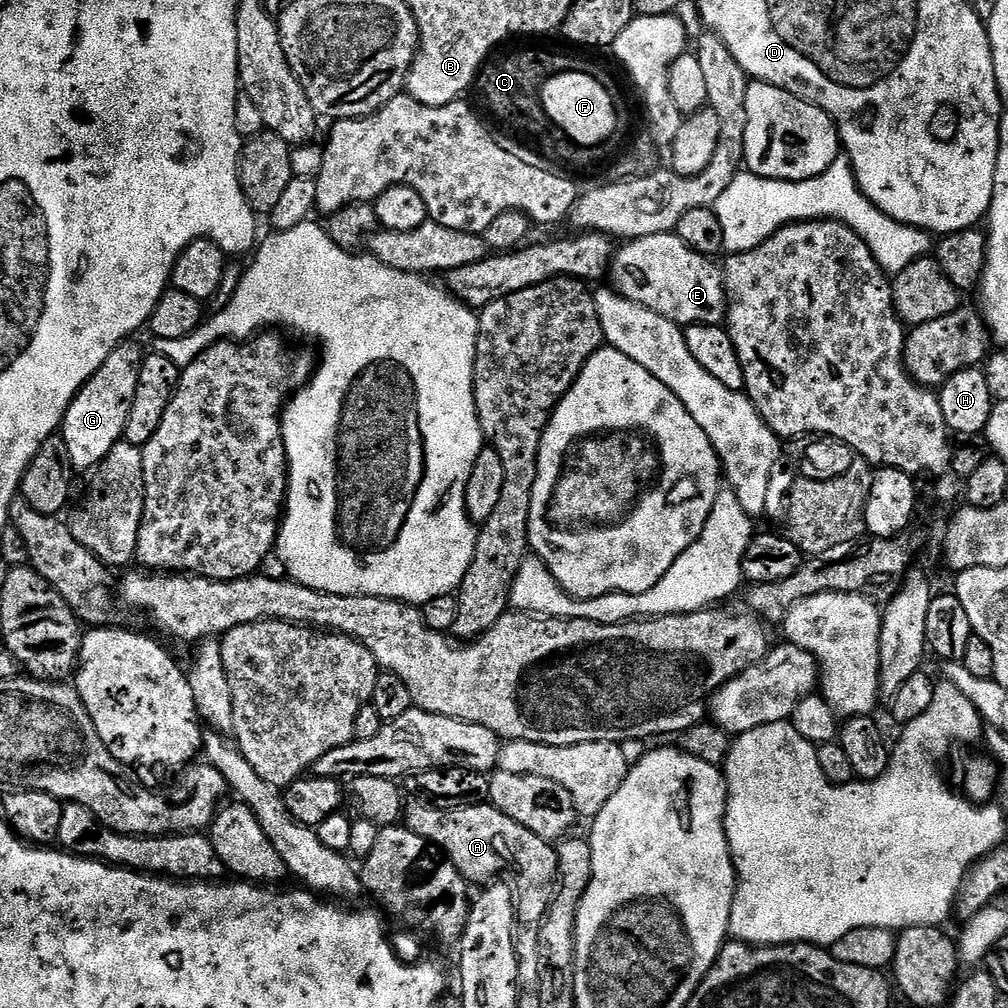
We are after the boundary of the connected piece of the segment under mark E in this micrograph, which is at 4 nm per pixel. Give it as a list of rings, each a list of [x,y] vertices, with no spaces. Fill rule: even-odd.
[[[671,232],[630,240],[623,247],[615,253],[610,269],[611,283],[621,296],[681,326],[725,323],[730,307],[728,291],[724,289],[724,274],[715,259],[690,250],[682,238]]]

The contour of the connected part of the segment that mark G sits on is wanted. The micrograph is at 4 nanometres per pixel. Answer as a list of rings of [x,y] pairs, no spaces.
[[[132,338],[123,340],[112,351],[110,358],[106,358],[106,362],[102,362],[98,371],[84,383],[66,410],[58,432],[66,442],[66,454],[70,454],[73,473],[91,473],[99,468],[106,454],[110,454],[110,450],[114,450],[114,446],[124,440],[126,422],[134,406],[138,374],[146,355],[145,349],[140,349],[134,341]]]

